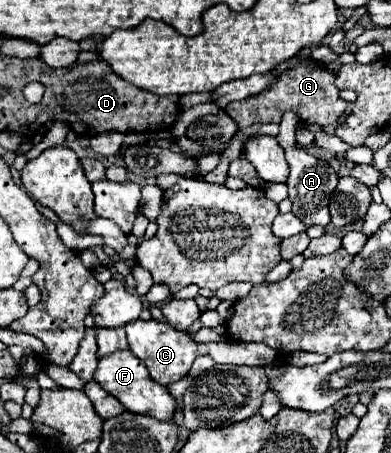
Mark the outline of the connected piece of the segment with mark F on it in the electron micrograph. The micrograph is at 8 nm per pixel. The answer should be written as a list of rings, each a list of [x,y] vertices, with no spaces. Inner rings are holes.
[[[129,349],[113,351],[113,355],[101,357],[99,365],[97,365],[97,371],[95,371],[95,381],[105,391],[109,391],[113,397],[117,397],[127,407],[127,411],[149,415],[149,417],[155,417],[155,419],[161,419],[161,421],[171,419],[173,413],[175,413],[177,401],[169,395],[169,391],[163,385],[155,383],[149,377],[145,363],[141,359],[137,359]]]

